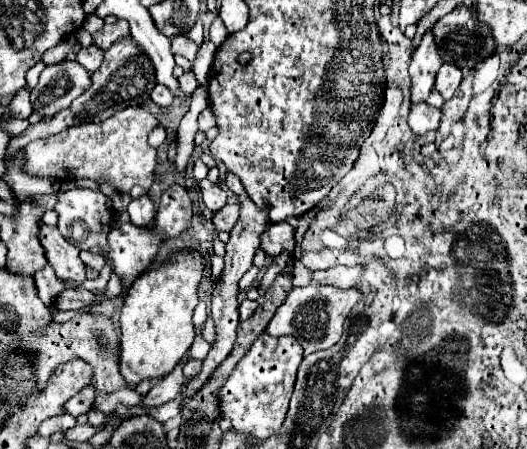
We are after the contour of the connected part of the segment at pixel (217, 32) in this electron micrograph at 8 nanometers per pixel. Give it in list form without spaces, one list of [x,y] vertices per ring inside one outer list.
[[[215,18],[215,20],[213,20],[213,24],[211,24],[211,28],[209,28],[211,42],[213,42],[215,46],[221,46],[221,44],[225,42],[227,34],[229,34],[229,32],[227,32],[227,28],[225,28],[223,20],[221,20],[221,18]]]

